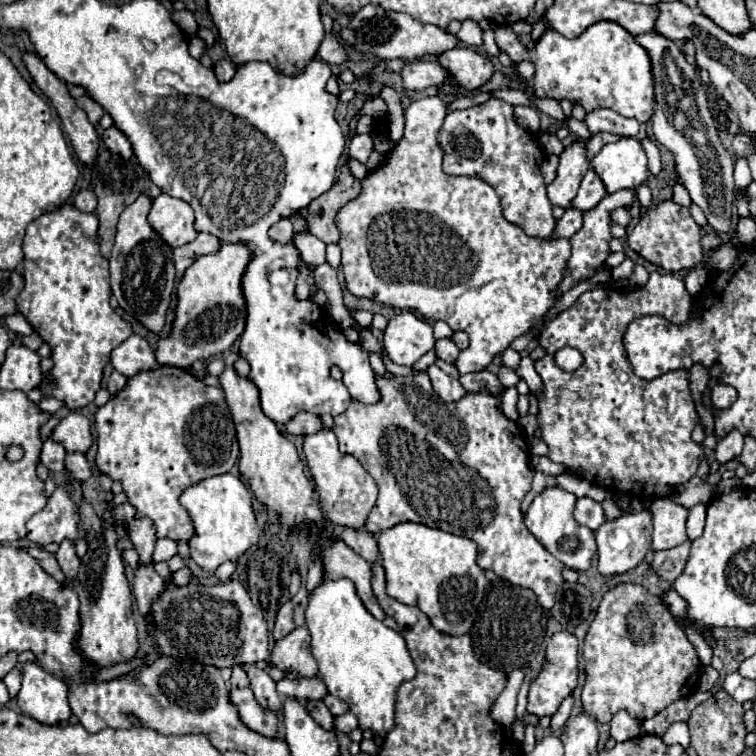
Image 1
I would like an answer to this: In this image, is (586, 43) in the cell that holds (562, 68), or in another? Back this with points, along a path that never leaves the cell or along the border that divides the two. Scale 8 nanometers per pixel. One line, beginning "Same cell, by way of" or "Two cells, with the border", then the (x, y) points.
Same cell, by way of (562, 71), (567, 78)

